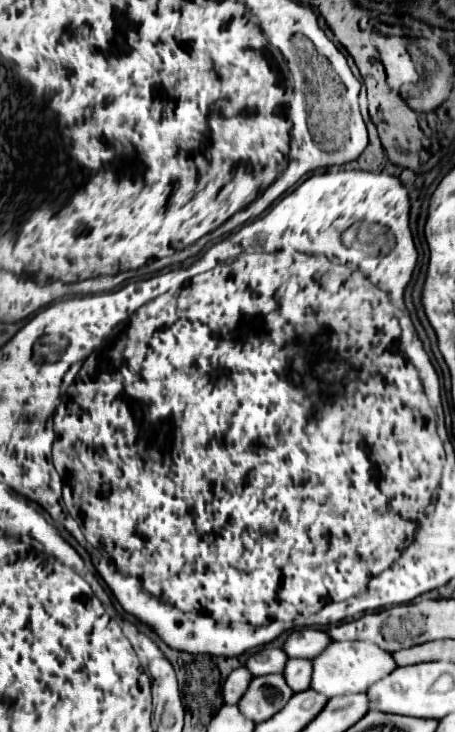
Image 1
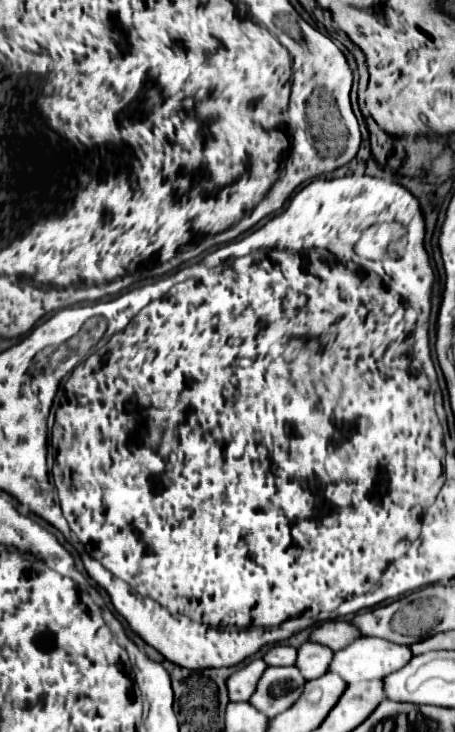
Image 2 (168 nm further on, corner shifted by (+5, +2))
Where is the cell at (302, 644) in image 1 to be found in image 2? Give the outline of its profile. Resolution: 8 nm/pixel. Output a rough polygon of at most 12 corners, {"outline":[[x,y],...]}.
{"outline":[[330,620],[310,640],[336,650],[362,634],[352,622]]}

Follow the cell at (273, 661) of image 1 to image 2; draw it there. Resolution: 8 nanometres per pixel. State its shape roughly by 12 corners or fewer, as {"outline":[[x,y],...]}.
{"outline":[[274,646],[264,656],[268,666],[290,666],[298,650]]}

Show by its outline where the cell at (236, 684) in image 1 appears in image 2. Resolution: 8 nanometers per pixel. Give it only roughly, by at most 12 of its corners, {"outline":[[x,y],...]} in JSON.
{"outline":[[252,660],[228,680],[230,702],[246,702],[266,670]]}

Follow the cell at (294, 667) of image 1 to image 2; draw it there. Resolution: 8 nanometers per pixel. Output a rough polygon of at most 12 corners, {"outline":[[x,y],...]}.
{"outline":[[318,642],[298,648],[296,666],[306,680],[328,672],[334,652]]}

